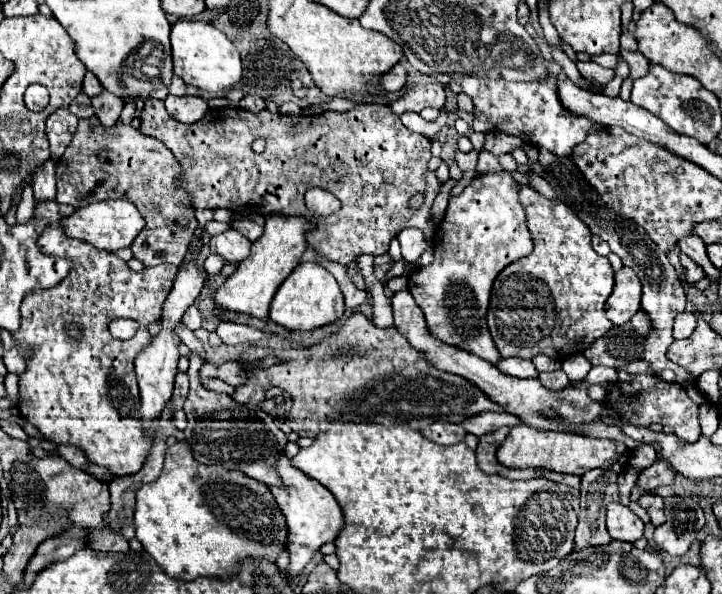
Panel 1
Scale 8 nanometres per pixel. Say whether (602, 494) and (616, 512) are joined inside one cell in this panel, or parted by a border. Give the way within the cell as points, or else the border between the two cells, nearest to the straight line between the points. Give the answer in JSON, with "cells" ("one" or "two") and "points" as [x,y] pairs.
{"cells":"two","points":[[611,540],[606,525],[606,507],[611,502],[620,500]]}

